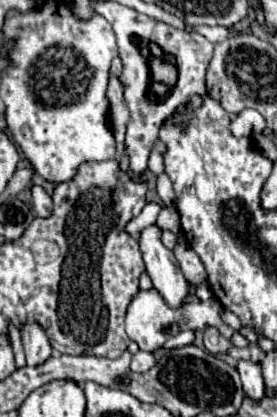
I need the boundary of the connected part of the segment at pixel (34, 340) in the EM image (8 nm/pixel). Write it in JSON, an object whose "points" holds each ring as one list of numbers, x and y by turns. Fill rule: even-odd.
{"points":[[26,321,22,323,20,333,22,333,22,343,24,343,28,365,40,365,40,361,46,361,52,355,52,347,42,325]]}

